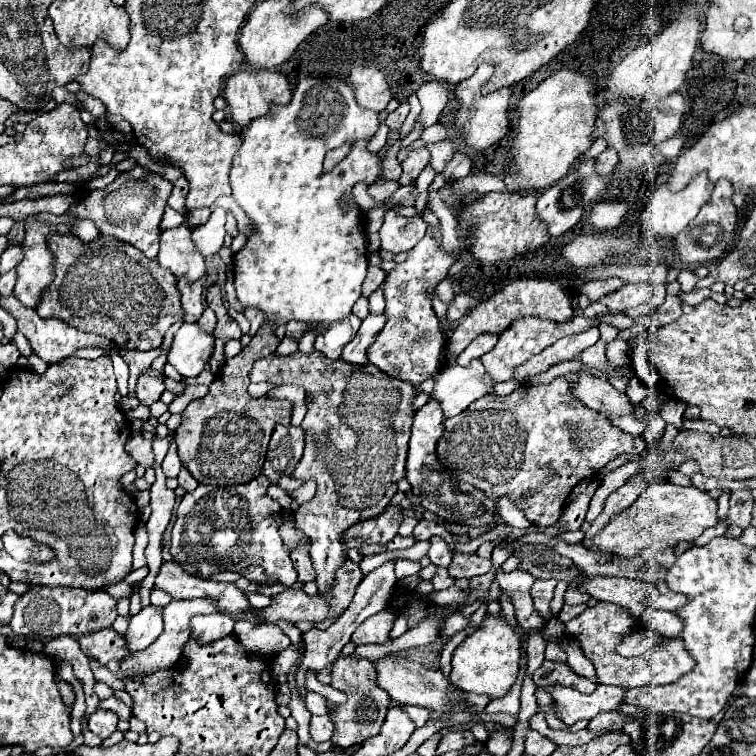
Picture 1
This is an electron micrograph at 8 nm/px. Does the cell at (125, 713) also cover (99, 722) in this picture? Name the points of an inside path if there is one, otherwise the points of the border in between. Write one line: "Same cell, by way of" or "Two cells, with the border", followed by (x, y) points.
Two cells, with the border (98, 709), (114, 712), (119, 717), (120, 721)

